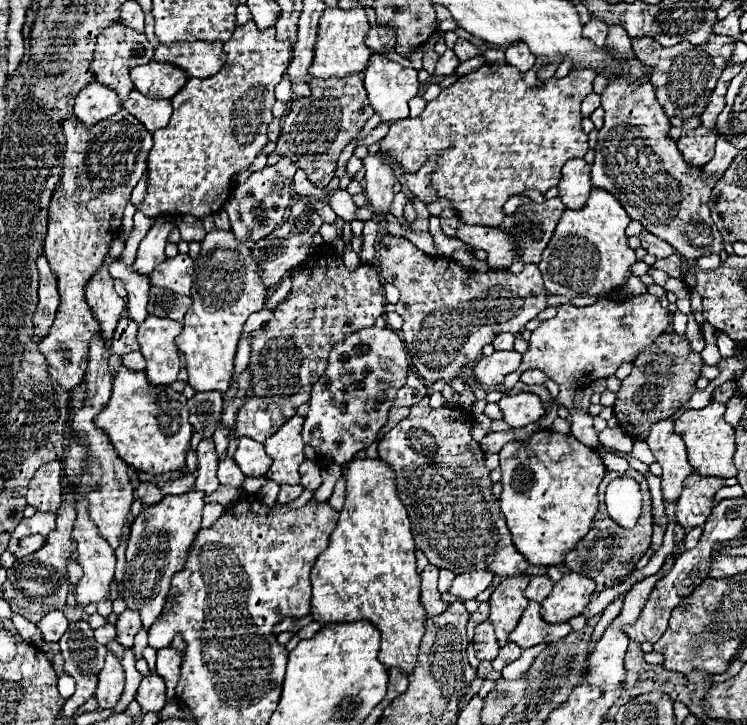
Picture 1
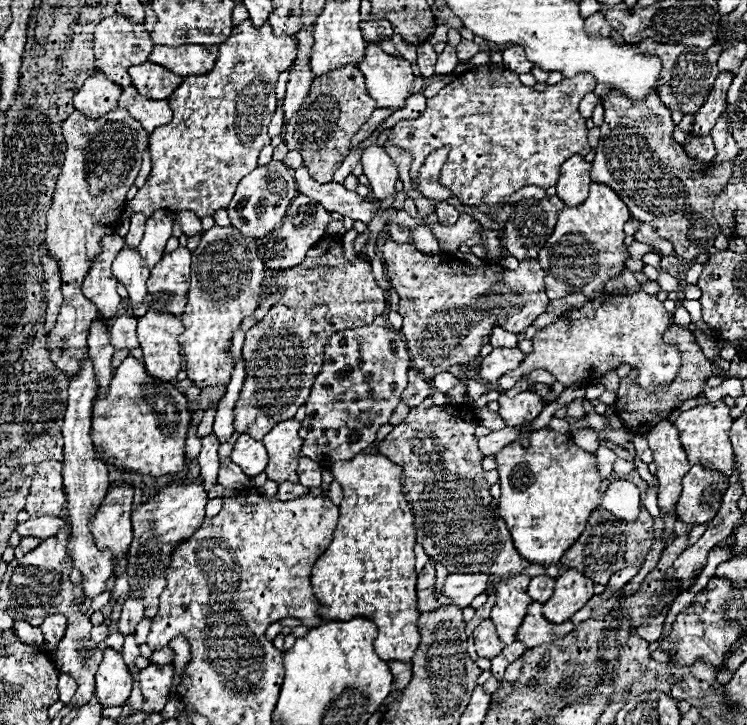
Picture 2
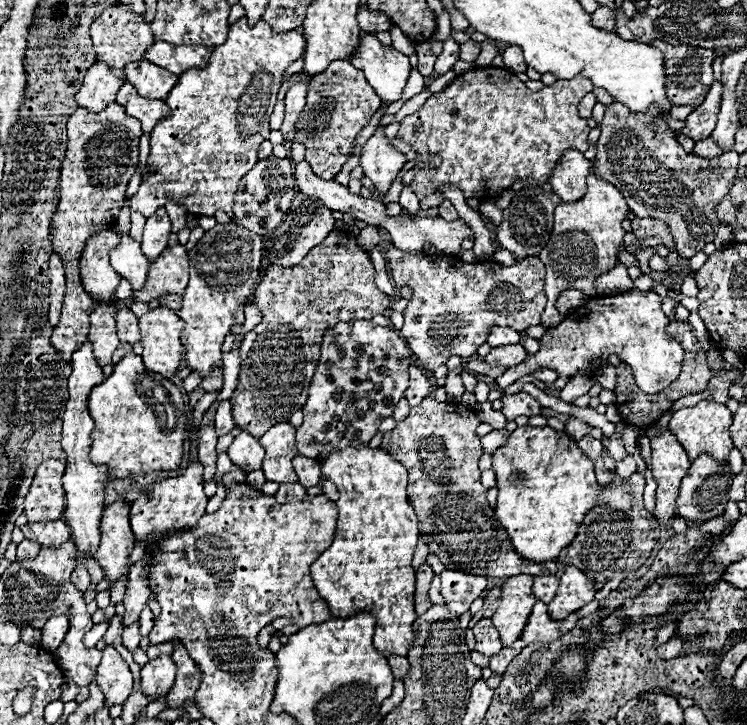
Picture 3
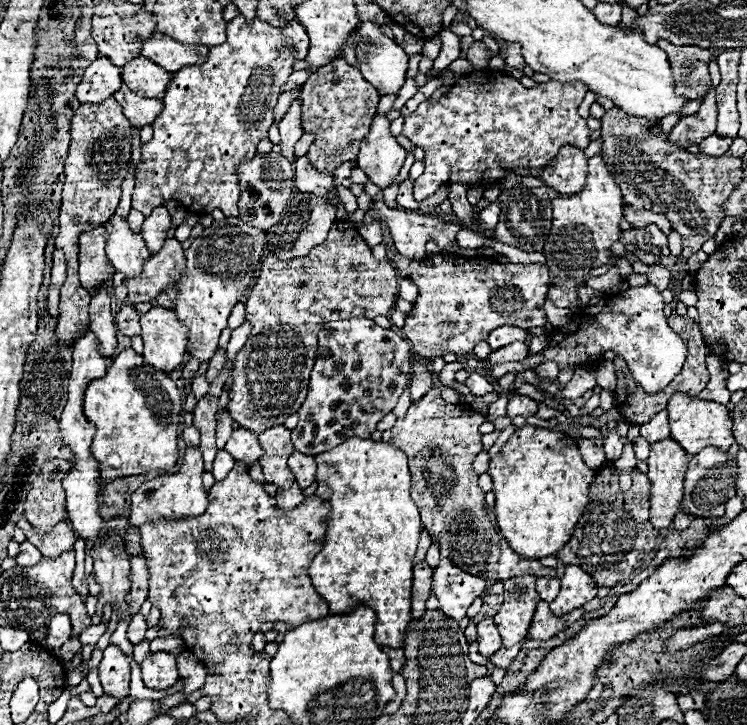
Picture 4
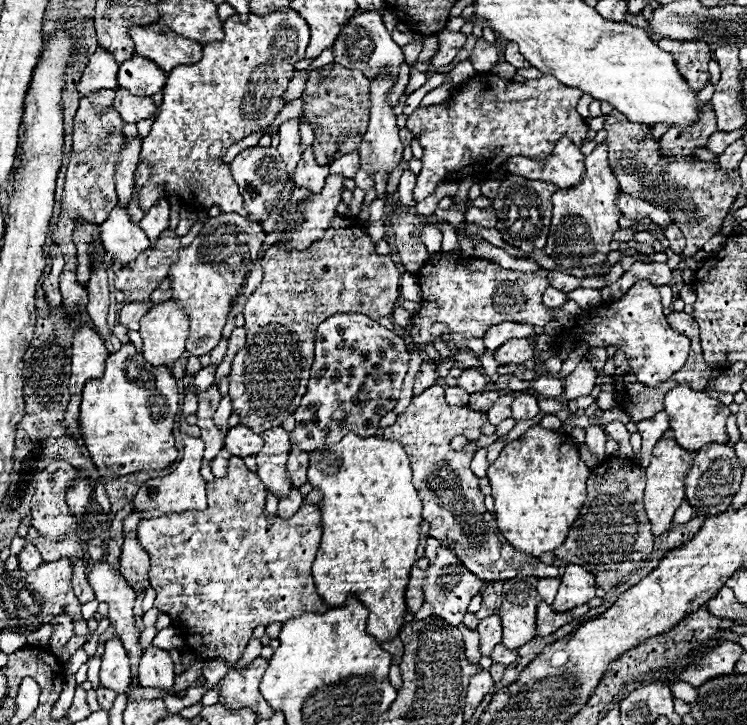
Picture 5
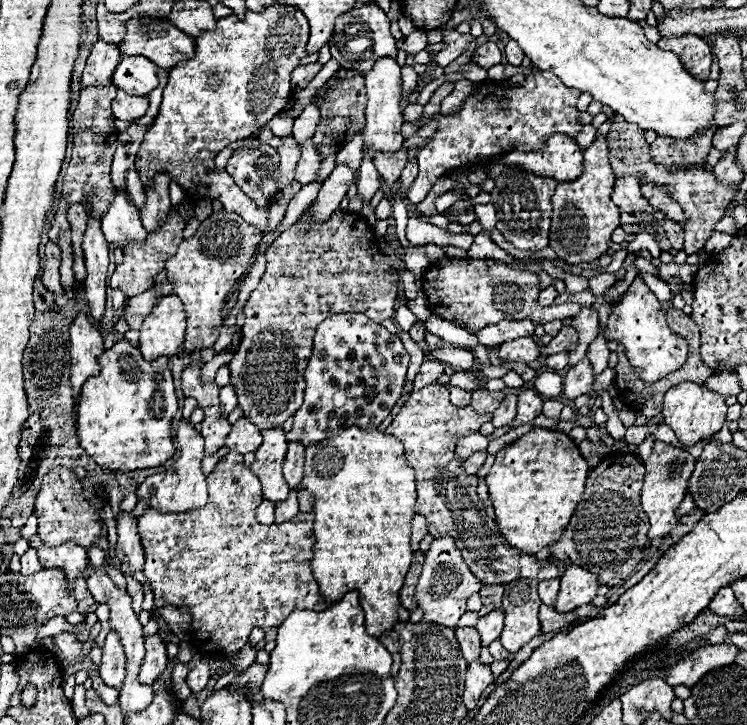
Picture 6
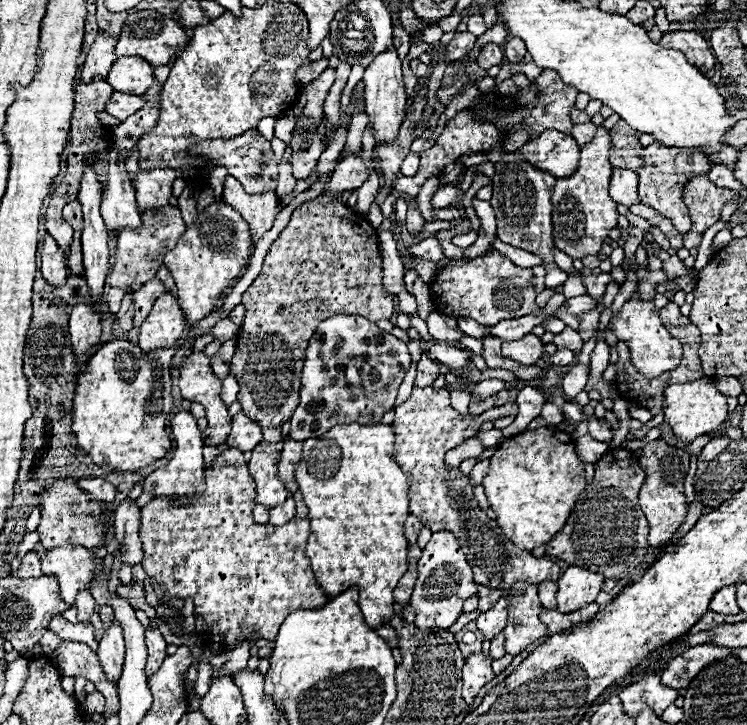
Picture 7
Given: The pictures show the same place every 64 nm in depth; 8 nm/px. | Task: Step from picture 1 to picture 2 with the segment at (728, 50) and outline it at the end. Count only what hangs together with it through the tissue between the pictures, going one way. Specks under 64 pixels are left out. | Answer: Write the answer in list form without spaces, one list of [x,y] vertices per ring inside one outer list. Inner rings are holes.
[[[644,40],[636,44],[636,50],[648,50],[650,54],[660,54],[664,66],[664,74],[660,74],[660,100],[670,110],[684,110],[684,114],[694,114],[704,104],[704,98],[708,96],[708,90],[712,88],[718,76],[716,62],[725,46],[724,42],[718,42],[708,50],[696,50],[684,44],[658,44],[654,40]]]

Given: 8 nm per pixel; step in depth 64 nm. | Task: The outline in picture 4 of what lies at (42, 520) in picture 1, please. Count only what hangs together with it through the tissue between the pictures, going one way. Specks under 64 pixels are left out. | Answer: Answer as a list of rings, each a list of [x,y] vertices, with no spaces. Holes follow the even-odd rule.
[[[66,524],[56,526],[56,530],[52,530],[52,532],[42,532],[42,530],[32,528],[26,532],[26,538],[42,552],[44,558],[60,556],[62,552],[72,550],[74,542],[76,542],[76,534]]]

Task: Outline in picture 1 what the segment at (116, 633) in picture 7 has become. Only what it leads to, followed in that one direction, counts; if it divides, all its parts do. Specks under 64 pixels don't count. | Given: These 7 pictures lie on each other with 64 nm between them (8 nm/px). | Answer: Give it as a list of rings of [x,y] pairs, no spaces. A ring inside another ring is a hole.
[[[108,650],[104,666],[98,674],[98,688],[94,698],[100,708],[114,708],[124,694],[124,670],[120,660]]]

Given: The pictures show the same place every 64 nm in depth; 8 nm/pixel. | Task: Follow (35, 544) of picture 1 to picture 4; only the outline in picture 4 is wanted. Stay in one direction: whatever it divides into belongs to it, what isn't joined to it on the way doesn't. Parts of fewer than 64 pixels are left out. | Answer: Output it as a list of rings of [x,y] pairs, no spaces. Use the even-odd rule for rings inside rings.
[[[26,540],[26,542],[20,544],[20,552],[16,556],[16,564],[20,564],[20,566],[34,566],[34,564],[40,562],[40,558],[42,558],[42,554],[36,550],[36,546],[32,546]]]

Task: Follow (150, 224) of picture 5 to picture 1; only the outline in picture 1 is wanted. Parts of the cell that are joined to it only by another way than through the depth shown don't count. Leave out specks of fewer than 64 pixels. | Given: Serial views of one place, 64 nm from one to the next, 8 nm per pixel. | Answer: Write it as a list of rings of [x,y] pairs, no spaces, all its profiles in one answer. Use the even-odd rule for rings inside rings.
[[[164,216],[154,218],[152,228],[144,236],[144,240],[140,242],[140,248],[136,254],[134,268],[140,270],[140,274],[150,274],[160,262],[164,262],[164,258],[166,258],[164,246],[168,244],[168,234],[170,234],[172,226],[174,224]]]

